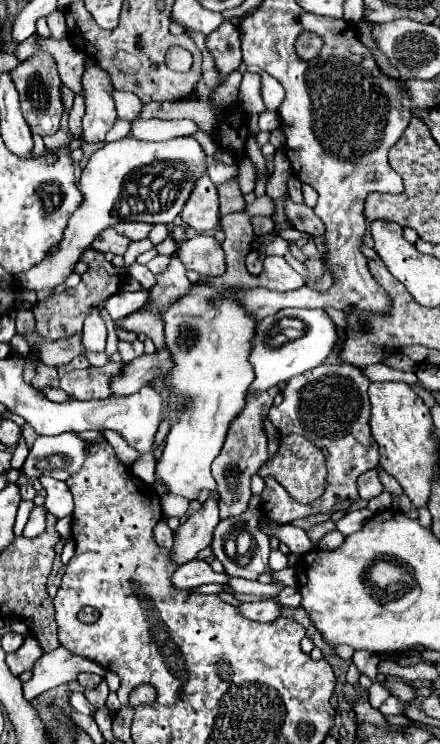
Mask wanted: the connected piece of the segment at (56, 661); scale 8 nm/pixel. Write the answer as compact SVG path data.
M58 646L52 652L42 654L42 658L34 664L32 678L24 682L24 698L34 700L38 694L56 688L60 684L68 684L78 678L82 672L96 672L100 676L106 674L106 670L96 664L94 660L86 656L72 654L68 648Z

